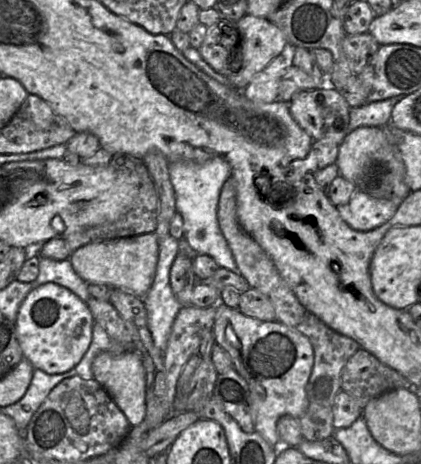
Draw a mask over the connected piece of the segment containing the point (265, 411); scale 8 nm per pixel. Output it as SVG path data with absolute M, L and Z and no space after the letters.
M220 301L215 306L216 344L227 351L234 369L249 386L255 431L275 447L279 441L278 419L284 415L299 419L309 406L306 385L314 363L312 345L302 333L278 321L250 318Z

